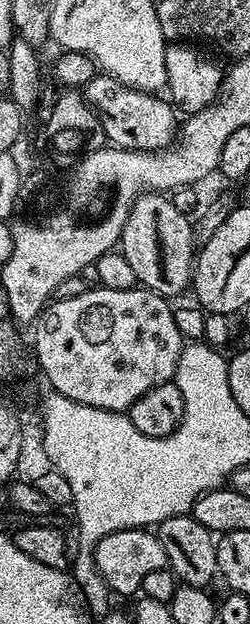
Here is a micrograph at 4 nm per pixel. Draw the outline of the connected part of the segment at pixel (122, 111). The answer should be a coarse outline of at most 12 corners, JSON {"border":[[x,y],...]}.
{"border":[[105,73],[84,94],[107,140],[160,151],[180,130],[175,108]]}

